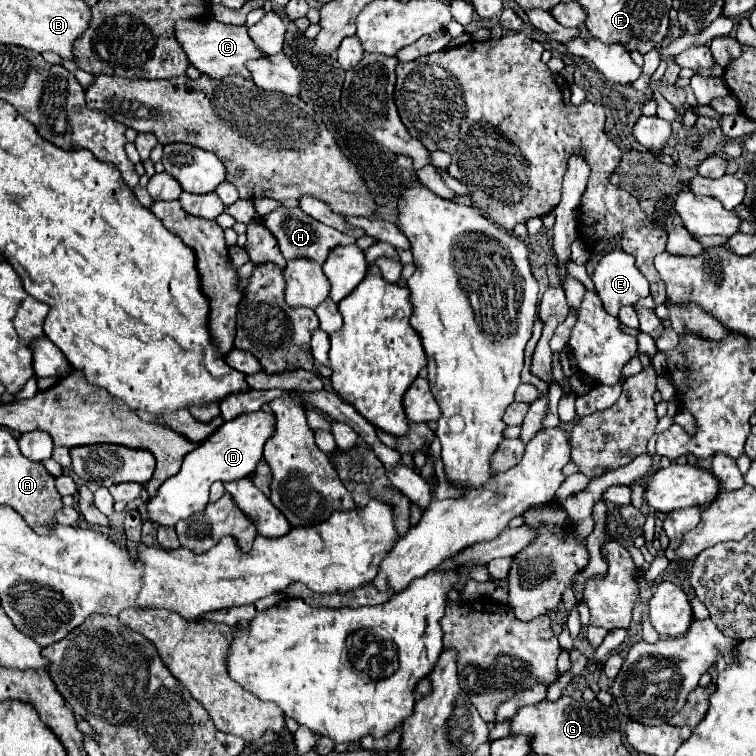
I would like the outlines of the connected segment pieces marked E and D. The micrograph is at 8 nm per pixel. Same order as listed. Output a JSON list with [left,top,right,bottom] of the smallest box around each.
[[593,250,649,316],[147,410,275,528]]

